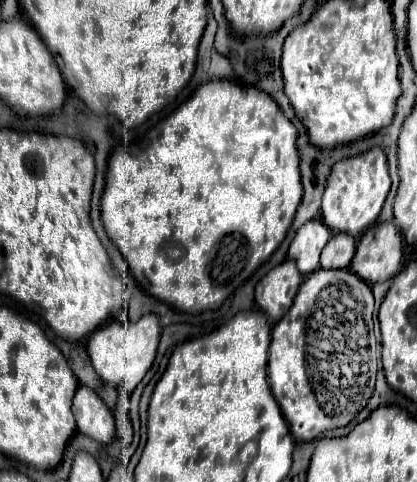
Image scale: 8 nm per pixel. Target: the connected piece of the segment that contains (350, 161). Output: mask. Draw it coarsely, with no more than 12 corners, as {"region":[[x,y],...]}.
{"region":[[379,148],[339,160],[321,214],[361,236],[389,192]]}

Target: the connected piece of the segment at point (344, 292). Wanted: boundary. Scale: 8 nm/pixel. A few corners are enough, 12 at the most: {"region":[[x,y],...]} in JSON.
{"region":[[309,274],[275,324],[269,386],[299,442],[375,390],[373,292]]}

